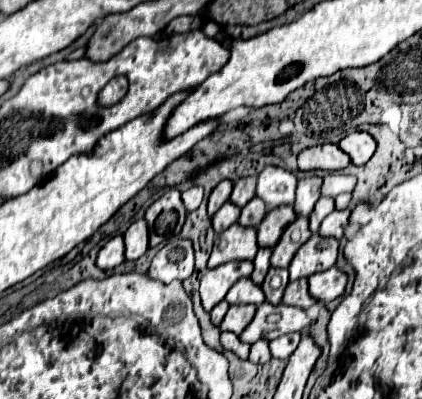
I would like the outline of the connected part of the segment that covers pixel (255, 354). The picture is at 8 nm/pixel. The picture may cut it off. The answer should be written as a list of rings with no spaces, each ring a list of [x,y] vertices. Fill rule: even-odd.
[[[257,340],[257,342],[251,346],[249,360],[251,360],[253,364],[265,364],[265,362],[269,362],[269,360],[271,360],[269,342],[267,342],[267,340]]]

